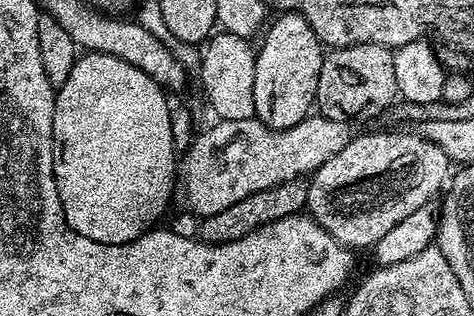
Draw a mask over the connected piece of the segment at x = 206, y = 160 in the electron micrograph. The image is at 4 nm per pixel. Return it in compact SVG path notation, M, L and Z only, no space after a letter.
M322 116L302 118L284 130L270 130L254 117L212 123L208 130L192 137L177 166L177 190L183 193L184 204L199 218L222 212L229 204L262 189L314 174L353 137L350 121Z

